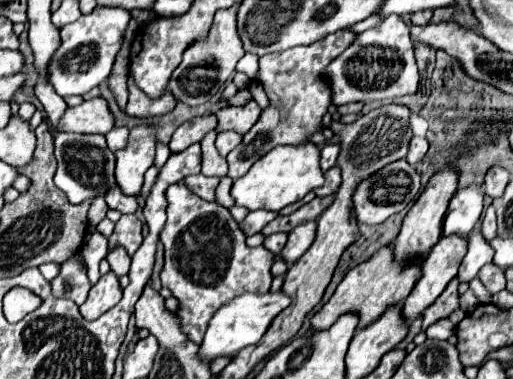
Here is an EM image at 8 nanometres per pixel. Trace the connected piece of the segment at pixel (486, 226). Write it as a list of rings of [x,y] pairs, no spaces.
[[[491,204],[485,213],[485,217],[481,223],[482,235],[486,240],[491,241],[497,236],[497,218],[496,209],[493,204]]]

